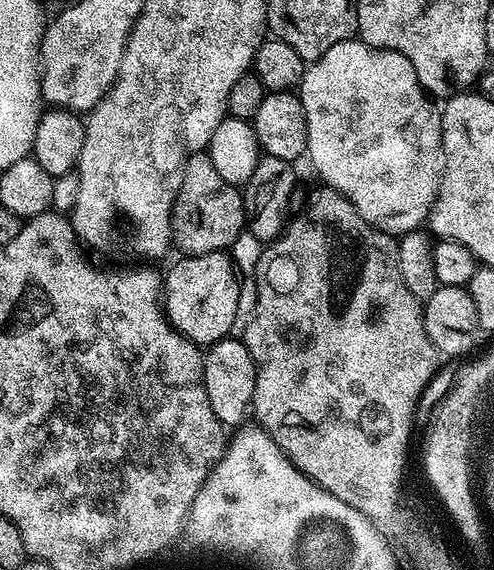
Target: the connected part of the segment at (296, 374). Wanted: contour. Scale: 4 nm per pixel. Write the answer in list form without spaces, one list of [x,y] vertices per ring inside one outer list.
[[[318,185],[314,192],[311,190],[307,194],[302,211],[285,224],[282,234],[263,246],[253,281],[256,285],[256,305],[252,317],[244,323],[244,342],[256,369],[252,415],[258,418],[257,426],[269,433],[272,441],[276,441],[276,445],[289,457],[297,471],[302,472],[328,493],[340,497],[340,501],[352,505],[352,509],[364,513],[373,523],[378,524],[379,528],[389,528],[400,505],[398,490],[402,487],[402,470],[406,467],[410,430],[414,427],[414,410],[417,409],[418,398],[425,393],[430,378],[437,373],[438,359],[440,360],[440,352],[436,345],[430,343],[426,332],[422,316],[423,304],[416,297],[412,297],[412,293],[408,293],[408,285],[404,285],[404,277],[400,277],[395,236],[364,221],[364,217],[356,213],[352,201],[348,201],[336,189]]]

